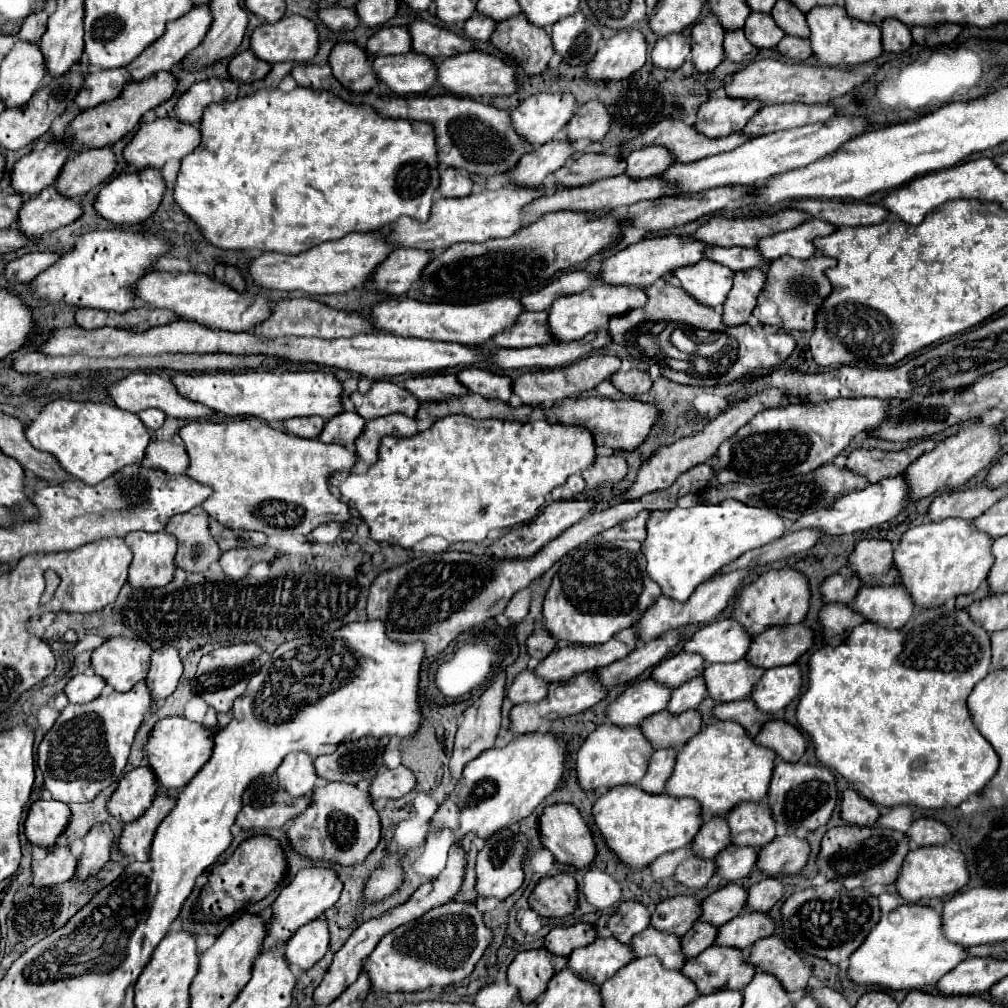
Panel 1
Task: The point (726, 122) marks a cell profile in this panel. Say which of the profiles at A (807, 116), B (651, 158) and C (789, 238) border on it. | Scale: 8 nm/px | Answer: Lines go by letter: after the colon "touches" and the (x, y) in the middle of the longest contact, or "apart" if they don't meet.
A: touches (750, 118)
B: apart
C: apart

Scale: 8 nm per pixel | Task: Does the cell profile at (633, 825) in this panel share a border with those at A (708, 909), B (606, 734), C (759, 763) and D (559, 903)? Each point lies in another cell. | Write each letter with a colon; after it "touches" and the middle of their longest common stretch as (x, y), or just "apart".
A: apart
B: touches (620, 786)
C: touches (687, 797)
D: apart

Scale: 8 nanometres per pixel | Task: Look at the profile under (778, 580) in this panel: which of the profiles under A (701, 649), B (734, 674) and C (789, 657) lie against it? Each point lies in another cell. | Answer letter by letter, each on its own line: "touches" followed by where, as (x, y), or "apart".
A: touches (741, 626)
B: apart
C: touches (776, 625)

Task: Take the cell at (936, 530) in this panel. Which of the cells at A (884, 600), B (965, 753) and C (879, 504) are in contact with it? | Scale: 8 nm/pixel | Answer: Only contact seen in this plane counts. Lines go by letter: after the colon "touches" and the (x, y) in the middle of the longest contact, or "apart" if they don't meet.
A: touches (908, 595)
B: touches (932, 607)
C: apart

